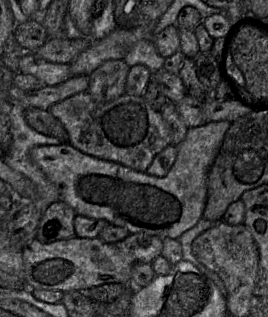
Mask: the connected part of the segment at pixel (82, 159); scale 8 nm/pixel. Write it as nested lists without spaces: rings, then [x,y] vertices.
[[[221,120],[188,128],[184,140],[177,146],[175,162],[164,177],[150,176],[117,162],[96,158],[69,143],[35,146],[30,151],[30,157],[58,187],[60,200],[67,203],[76,214],[106,220],[110,225],[127,229],[130,234],[144,233],[161,239],[178,239],[184,232],[193,228],[203,216],[207,202],[208,173],[230,126],[231,122]]]

